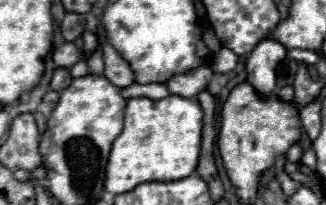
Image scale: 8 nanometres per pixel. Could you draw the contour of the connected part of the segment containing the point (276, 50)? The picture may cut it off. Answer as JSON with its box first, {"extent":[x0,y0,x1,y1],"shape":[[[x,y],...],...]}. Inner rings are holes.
{"extent":[246,40,286,98],"shape":[[[262,40],[246,60],[246,82],[252,88],[268,98],[274,94],[276,88],[276,64],[286,58],[286,48],[274,40]]]}

